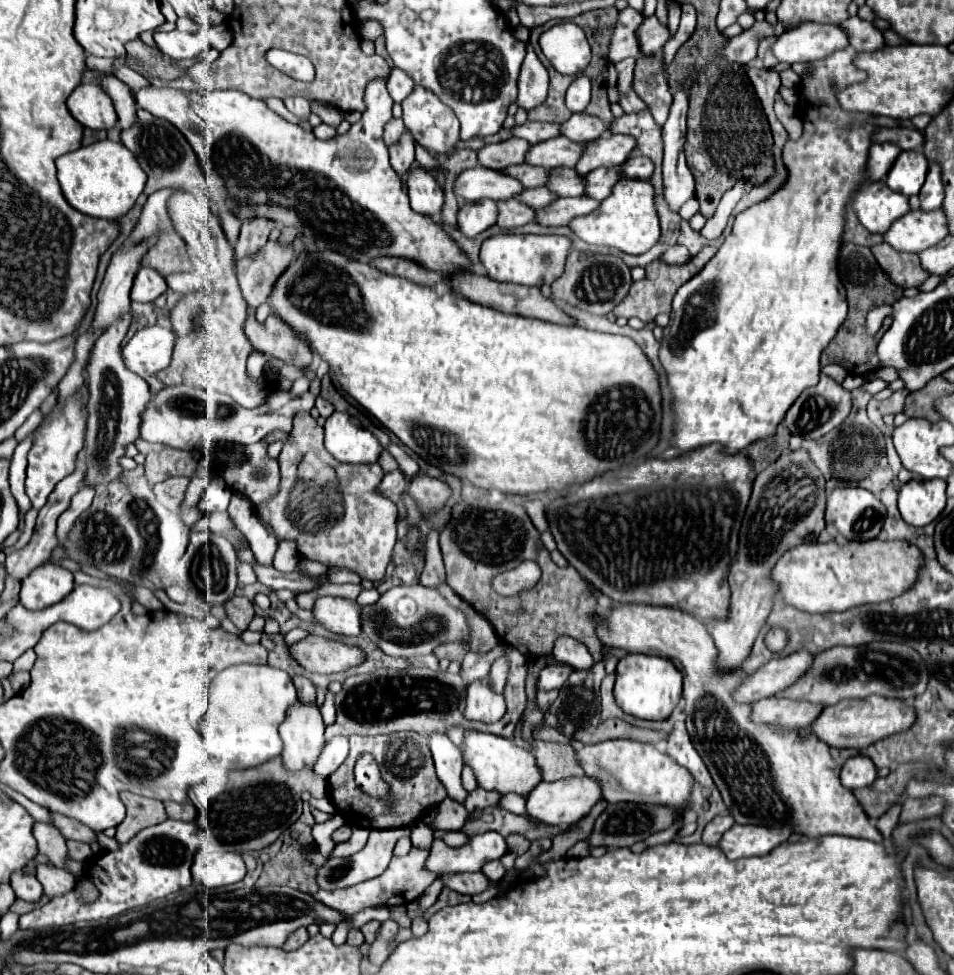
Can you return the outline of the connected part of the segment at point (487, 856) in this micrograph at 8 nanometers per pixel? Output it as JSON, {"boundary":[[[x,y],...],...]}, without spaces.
{"boundary":[[[490,831],[484,835],[476,835],[464,847],[448,847],[444,841],[434,841],[432,851],[426,859],[426,871],[432,871],[440,877],[440,873],[464,873],[464,871],[480,871],[486,861],[500,859],[508,851],[502,835]]]}

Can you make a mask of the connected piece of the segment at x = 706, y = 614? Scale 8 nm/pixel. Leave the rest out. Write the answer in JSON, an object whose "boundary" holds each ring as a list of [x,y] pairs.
{"boundary":[[[706,445],[706,447],[694,449],[694,453],[682,453],[682,457],[672,457],[672,459],[652,457],[646,463],[630,465],[628,473],[618,471],[618,473],[612,473],[612,475],[610,473],[600,475],[600,477],[580,485],[580,489],[574,495],[558,497],[552,503],[548,503],[546,517],[548,517],[548,523],[550,523],[550,531],[552,531],[552,535],[558,543],[558,551],[568,559],[568,563],[574,569],[578,569],[578,573],[586,581],[590,581],[598,591],[604,591],[604,595],[608,595],[612,601],[676,607],[676,609],[682,609],[682,611],[694,615],[696,619],[718,621],[718,617],[726,617],[726,609],[730,609],[730,587],[728,587],[726,577],[728,577],[730,565],[736,561],[738,531],[740,531],[740,523],[742,523],[748,499],[750,499],[752,483],[754,483],[754,467],[752,467],[752,461],[748,459],[748,455],[744,455],[744,453],[730,455],[730,453],[722,453],[722,449],[718,449],[718,445]]]}

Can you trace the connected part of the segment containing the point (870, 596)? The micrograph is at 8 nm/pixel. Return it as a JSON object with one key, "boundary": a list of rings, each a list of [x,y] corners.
{"boundary":[[[870,539],[866,543],[802,543],[780,557],[772,571],[772,579],[780,585],[782,599],[796,609],[808,613],[830,613],[846,611],[866,603],[892,601],[914,587],[922,567],[922,551],[902,539]]]}

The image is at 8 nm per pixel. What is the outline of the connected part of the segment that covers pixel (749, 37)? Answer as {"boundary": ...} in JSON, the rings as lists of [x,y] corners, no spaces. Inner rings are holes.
{"boundary":[[[762,21],[762,23],[756,23],[752,29],[746,29],[742,35],[738,37],[732,37],[726,47],[722,49],[722,55],[728,59],[728,61],[736,61],[736,63],[742,63],[746,65],[748,61],[752,61],[756,57],[756,47],[758,47],[758,41],[762,37],[768,37],[768,35],[782,35],[786,31],[786,27],[782,23],[776,23],[776,25],[770,25],[768,21]]]}

